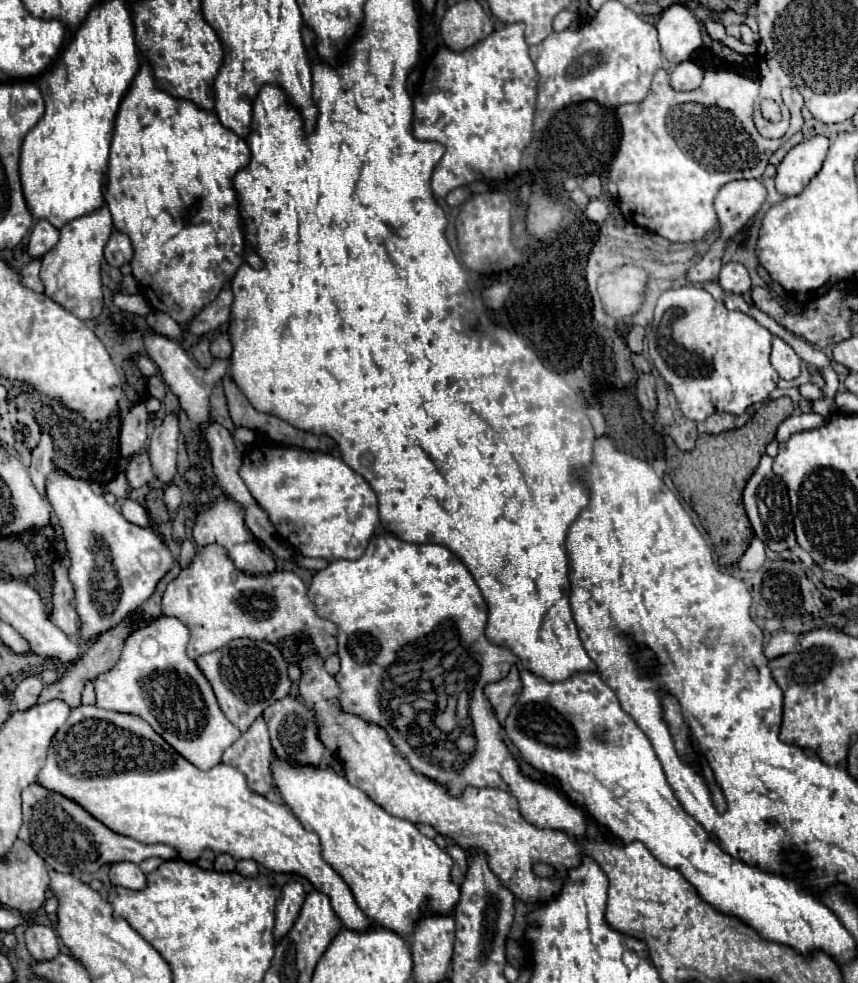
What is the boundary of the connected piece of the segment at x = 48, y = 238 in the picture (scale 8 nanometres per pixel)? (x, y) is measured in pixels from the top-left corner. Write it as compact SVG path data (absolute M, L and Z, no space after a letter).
M37 219L35 221L35 227L31 231L31 237L29 237L29 255L33 257L43 257L49 249L53 249L59 241L59 229L55 229L49 221L45 219Z

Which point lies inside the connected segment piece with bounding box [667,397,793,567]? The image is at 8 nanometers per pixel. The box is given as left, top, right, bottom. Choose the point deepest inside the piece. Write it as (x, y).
(718, 468)

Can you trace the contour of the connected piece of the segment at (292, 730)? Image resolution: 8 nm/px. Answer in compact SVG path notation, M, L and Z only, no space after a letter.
M287 695L285 699L269 705L263 713L263 719L267 721L273 753L281 761L291 761L295 765L321 765L327 755L327 747L319 739L319 723L317 713L313 707L309 707L305 701Z

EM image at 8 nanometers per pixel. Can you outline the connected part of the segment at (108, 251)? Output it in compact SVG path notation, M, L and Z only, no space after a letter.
M113 231L107 245L105 245L105 259L111 267L121 267L123 263L129 263L133 257L131 241L125 233Z

